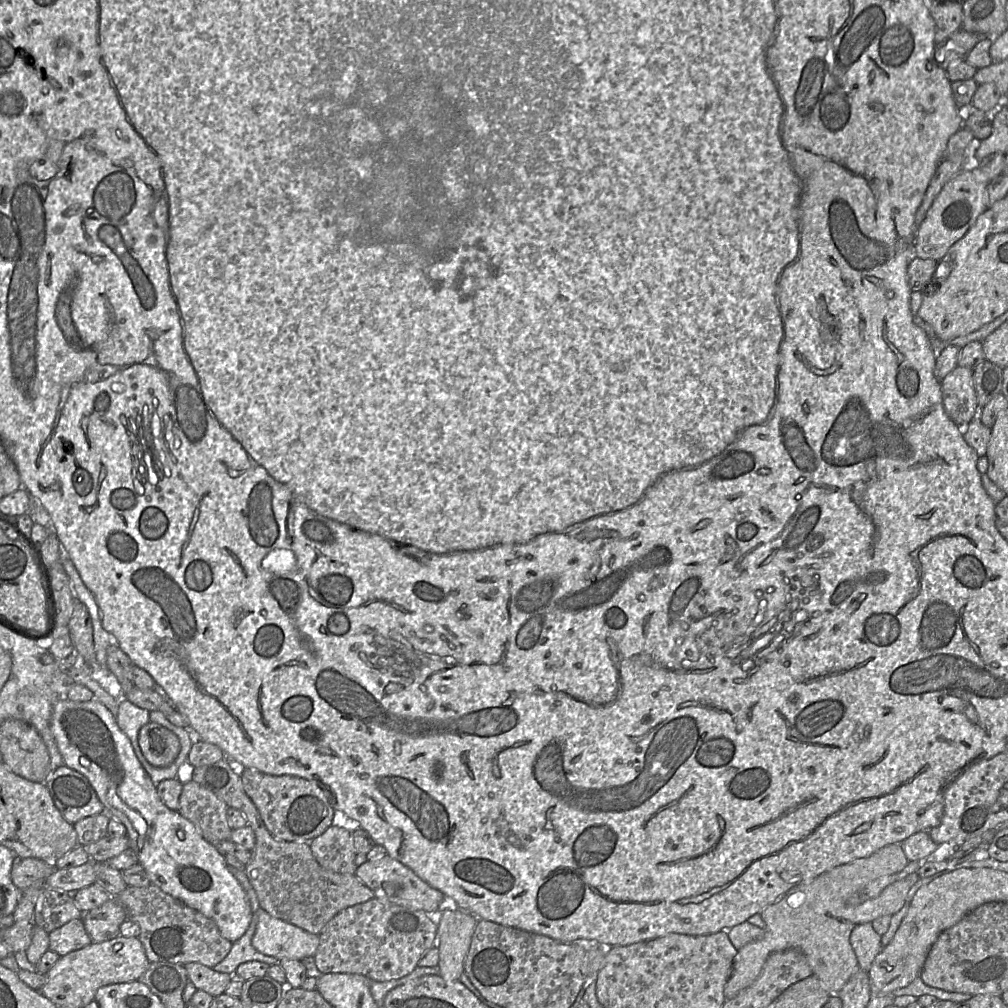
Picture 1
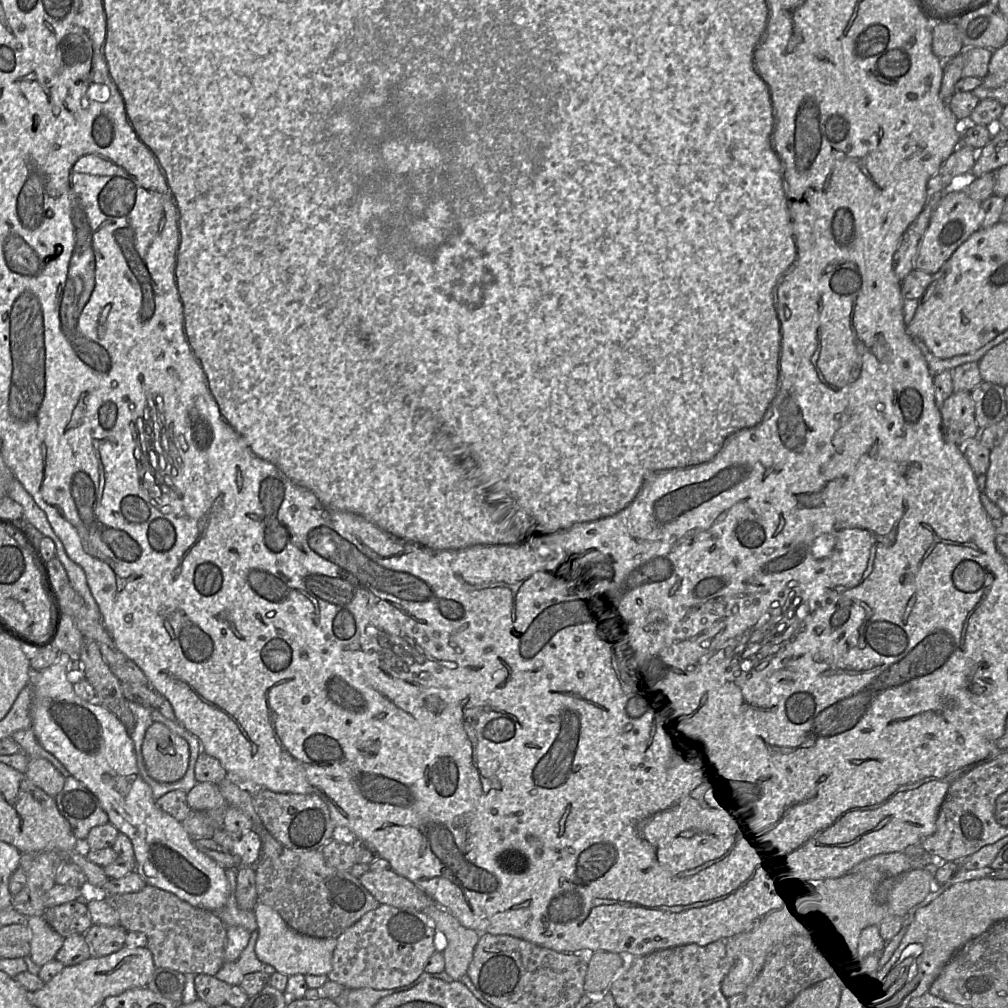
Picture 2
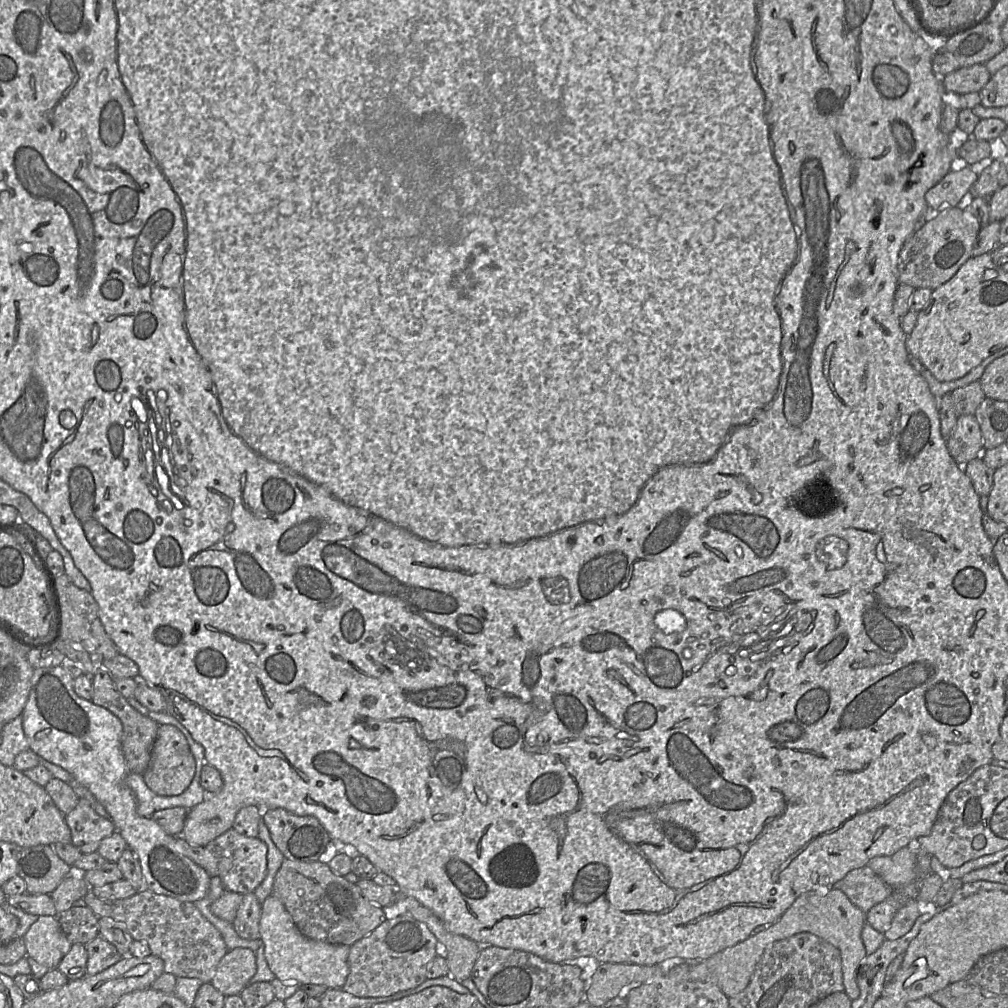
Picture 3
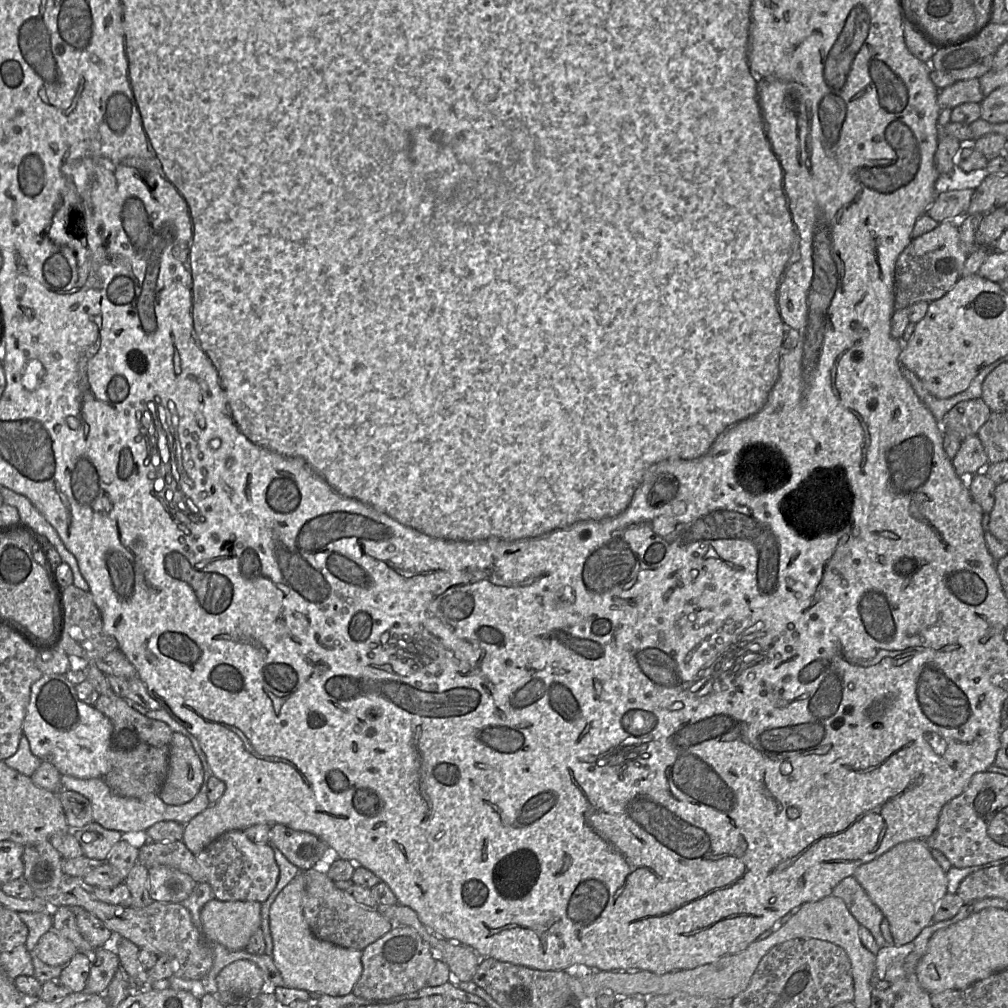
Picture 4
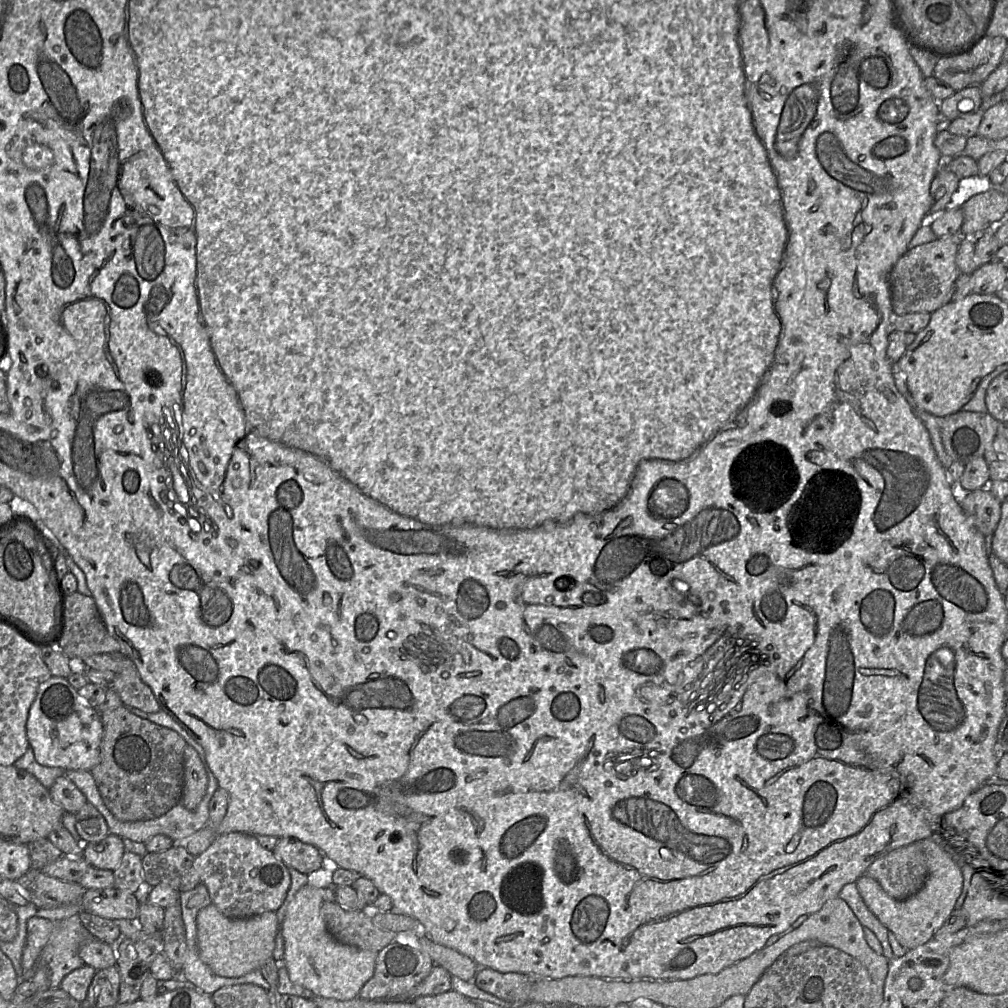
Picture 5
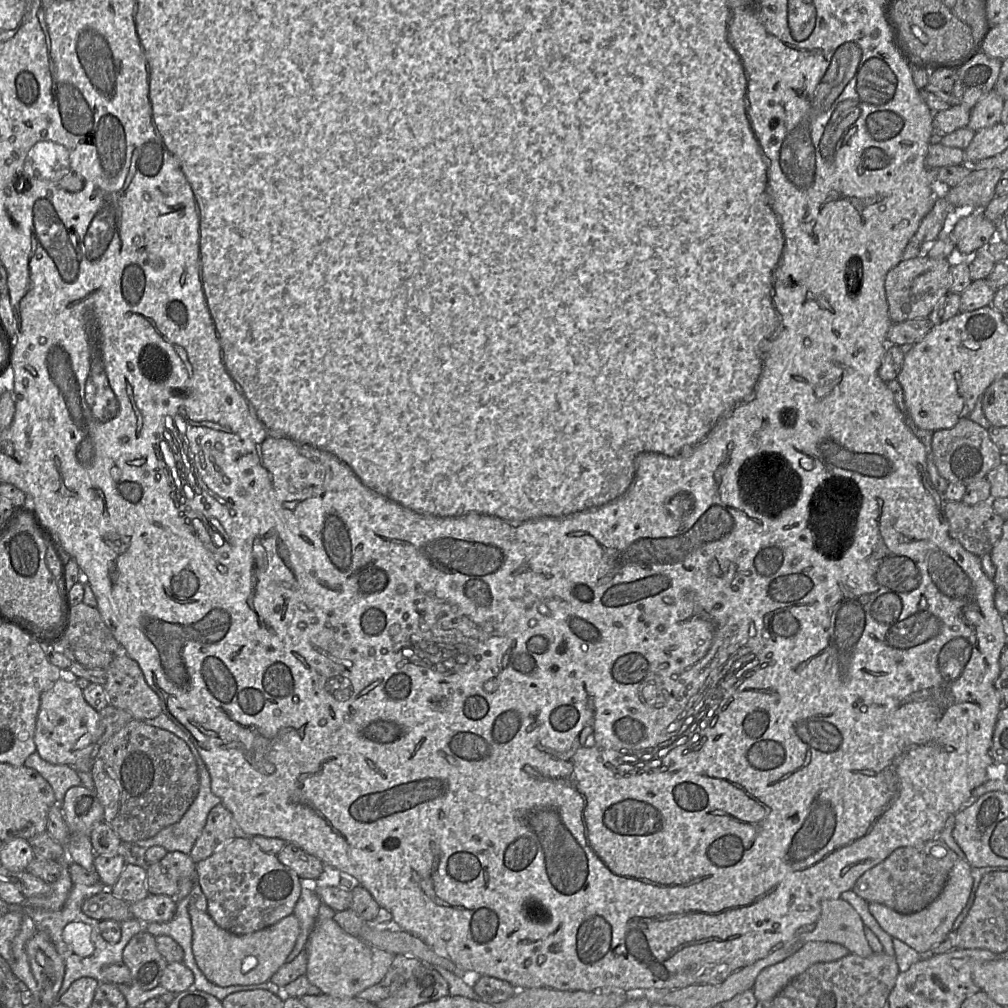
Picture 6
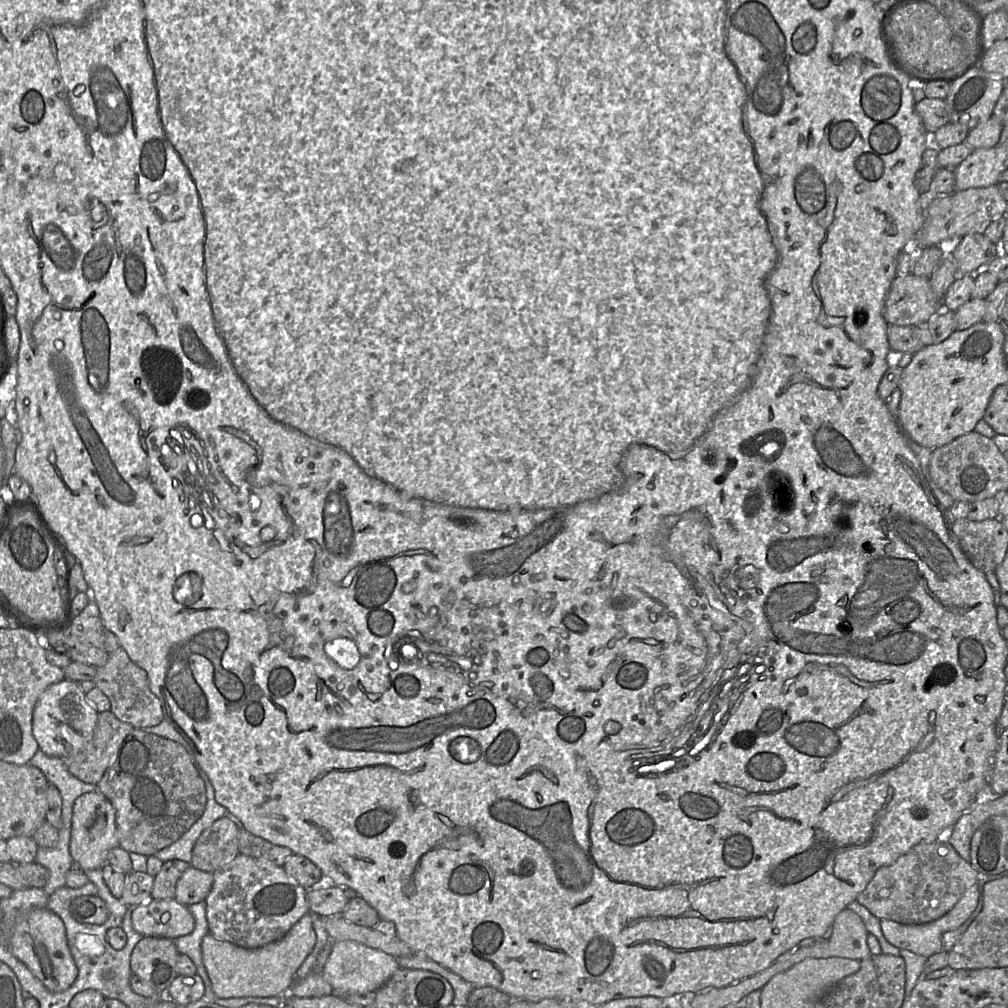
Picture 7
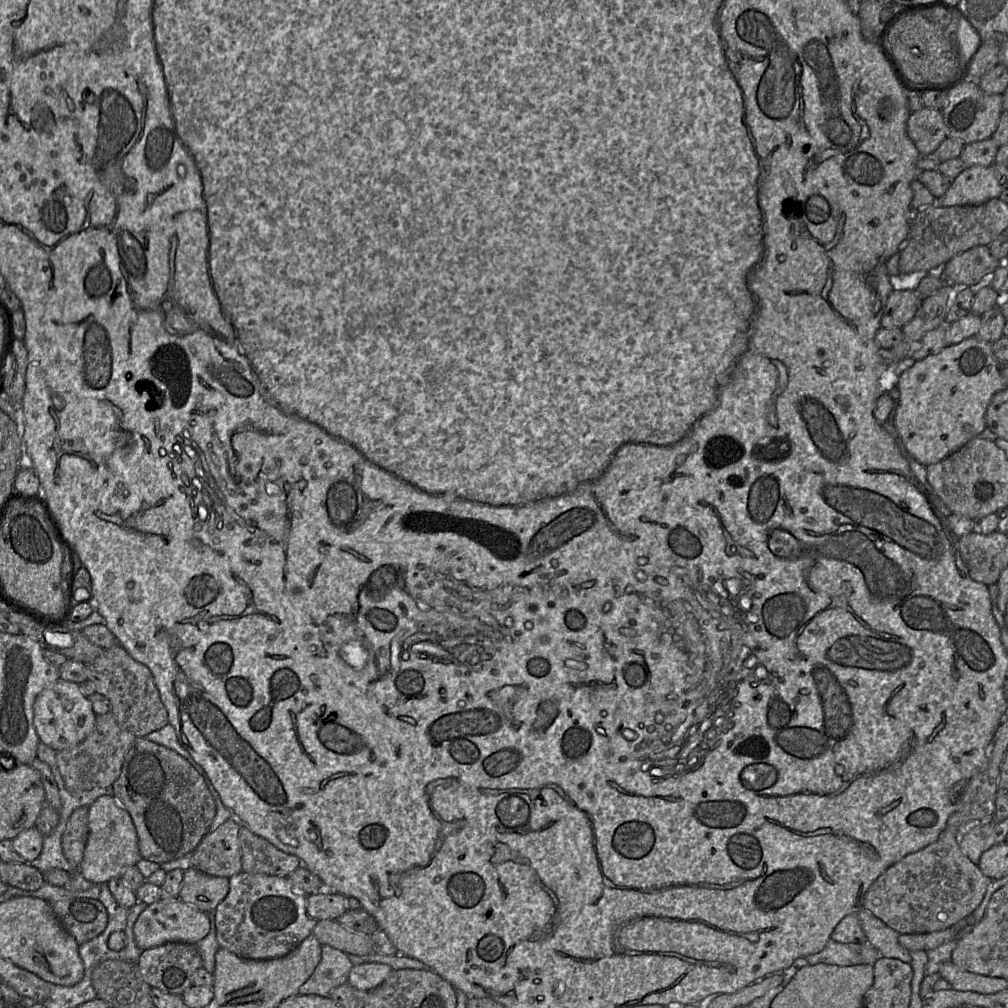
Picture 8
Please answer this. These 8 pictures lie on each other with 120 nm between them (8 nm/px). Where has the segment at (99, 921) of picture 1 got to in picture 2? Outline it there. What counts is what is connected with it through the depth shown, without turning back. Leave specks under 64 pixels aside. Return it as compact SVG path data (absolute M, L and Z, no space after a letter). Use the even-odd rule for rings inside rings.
M92 924L85 932L90 947L90 955L101 957L119 951L125 946L127 931L121 926L103 926Z

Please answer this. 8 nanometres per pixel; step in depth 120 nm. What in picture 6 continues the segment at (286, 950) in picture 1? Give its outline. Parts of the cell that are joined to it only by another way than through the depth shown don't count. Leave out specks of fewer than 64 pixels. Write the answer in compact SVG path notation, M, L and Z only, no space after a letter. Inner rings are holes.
M318 915L315 926L308 937L305 952L307 968L304 976L308 981L318 987L322 994L348 998L354 998L361 991L379 983L385 977L394 957L389 952L367 944L359 937L347 934L333 919L318 921Z

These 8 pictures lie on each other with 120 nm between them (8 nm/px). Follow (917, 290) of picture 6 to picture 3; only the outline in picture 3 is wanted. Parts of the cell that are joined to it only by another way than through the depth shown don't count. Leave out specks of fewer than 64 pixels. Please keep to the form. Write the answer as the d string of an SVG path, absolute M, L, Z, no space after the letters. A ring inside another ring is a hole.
M947 207L930 213L924 224L905 241L898 258L898 283L934 290L949 281L972 257L981 226L976 217L962 207Z

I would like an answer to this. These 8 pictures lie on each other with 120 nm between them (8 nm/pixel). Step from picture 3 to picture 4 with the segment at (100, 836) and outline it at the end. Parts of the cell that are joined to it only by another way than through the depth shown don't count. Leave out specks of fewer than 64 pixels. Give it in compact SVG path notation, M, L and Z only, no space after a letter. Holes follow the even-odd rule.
M95 821L77 829L71 829L75 838L79 841L84 856L107 861L112 847L122 839L122 833L116 830L108 830Z

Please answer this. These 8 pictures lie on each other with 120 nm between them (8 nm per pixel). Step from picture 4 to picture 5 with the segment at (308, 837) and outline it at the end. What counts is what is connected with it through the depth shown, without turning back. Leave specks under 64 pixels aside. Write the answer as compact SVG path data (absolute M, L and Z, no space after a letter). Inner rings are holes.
M294 837L279 838L272 852L286 864L287 868L292 867L306 875L322 866L322 852L315 846Z

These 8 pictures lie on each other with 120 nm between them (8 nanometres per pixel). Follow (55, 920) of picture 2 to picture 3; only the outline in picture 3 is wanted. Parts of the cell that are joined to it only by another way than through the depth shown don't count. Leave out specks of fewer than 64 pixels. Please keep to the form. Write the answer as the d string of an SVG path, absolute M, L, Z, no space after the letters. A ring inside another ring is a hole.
M74 905L55 917L71 943L86 945L99 934L99 917L87 906Z

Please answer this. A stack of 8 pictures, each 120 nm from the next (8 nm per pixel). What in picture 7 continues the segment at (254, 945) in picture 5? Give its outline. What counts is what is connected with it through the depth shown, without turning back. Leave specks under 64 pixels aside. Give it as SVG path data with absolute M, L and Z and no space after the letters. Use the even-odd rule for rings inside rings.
M310 914L302 916L279 940L258 948L243 948L207 933L201 942L202 959L219 998L284 996L295 982L295 974L316 944Z

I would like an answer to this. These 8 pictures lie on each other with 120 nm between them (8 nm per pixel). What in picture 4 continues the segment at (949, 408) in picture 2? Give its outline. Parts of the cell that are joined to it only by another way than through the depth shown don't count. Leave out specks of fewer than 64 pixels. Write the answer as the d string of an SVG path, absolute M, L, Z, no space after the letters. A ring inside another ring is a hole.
M978 434L961 441L959 450L951 463L955 472L966 479L985 469L988 459Z

